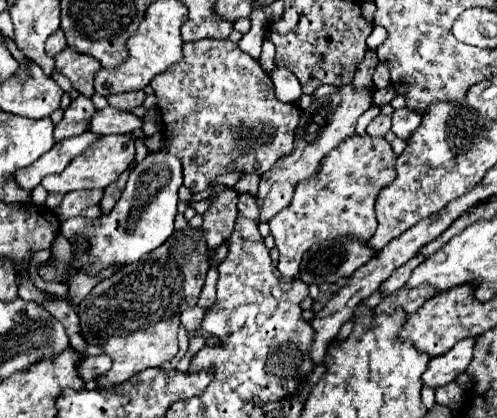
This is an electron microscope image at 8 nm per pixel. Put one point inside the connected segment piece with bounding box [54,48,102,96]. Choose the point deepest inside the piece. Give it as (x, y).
(79, 68)

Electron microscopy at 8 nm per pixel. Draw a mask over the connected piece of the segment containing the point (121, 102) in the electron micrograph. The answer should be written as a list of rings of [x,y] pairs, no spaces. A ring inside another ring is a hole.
[[[143,90],[124,92],[124,94],[112,94],[108,96],[108,104],[120,110],[132,110],[144,102],[146,94]]]

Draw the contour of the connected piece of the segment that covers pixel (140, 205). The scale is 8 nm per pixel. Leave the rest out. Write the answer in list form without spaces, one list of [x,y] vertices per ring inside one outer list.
[[[166,150],[150,152],[132,172],[122,198],[116,202],[112,212],[102,218],[82,218],[64,220],[60,232],[68,238],[82,236],[88,240],[88,250],[78,250],[76,264],[88,274],[98,276],[100,270],[112,264],[130,264],[140,260],[144,254],[152,252],[164,244],[174,232],[178,188],[182,186],[182,164]]]

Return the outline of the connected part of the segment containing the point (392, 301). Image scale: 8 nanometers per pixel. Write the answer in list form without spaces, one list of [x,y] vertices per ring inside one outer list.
[[[420,284],[420,288],[400,288],[400,292],[394,292],[392,296],[386,296],[386,300],[376,308],[376,312],[392,314],[396,306],[404,308],[408,314],[414,314],[428,298],[432,298],[436,292],[428,288],[428,284]]]

